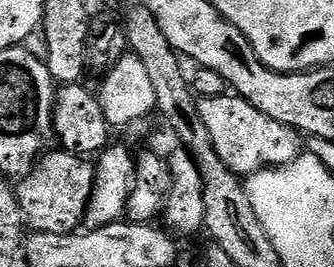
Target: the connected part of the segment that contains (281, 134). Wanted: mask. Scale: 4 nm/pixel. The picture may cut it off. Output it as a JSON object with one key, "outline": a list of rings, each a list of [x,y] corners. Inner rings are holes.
{"outline":[[[233,93],[198,99],[198,112],[200,121],[204,121],[208,128],[220,161],[224,161],[224,165],[239,177],[252,176],[265,167],[288,165],[303,150],[299,132],[280,121],[272,121],[272,117],[260,113],[256,105]]]}

